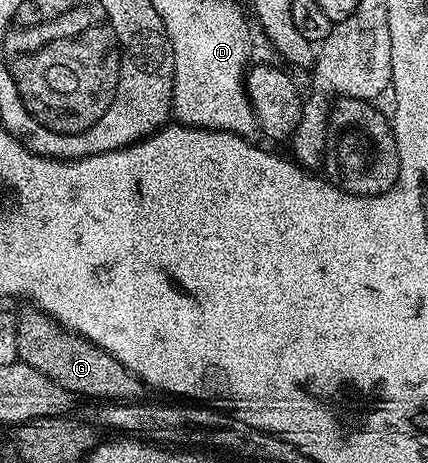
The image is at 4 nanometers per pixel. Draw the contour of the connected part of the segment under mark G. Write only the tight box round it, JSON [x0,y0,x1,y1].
[16,307,146,403]

